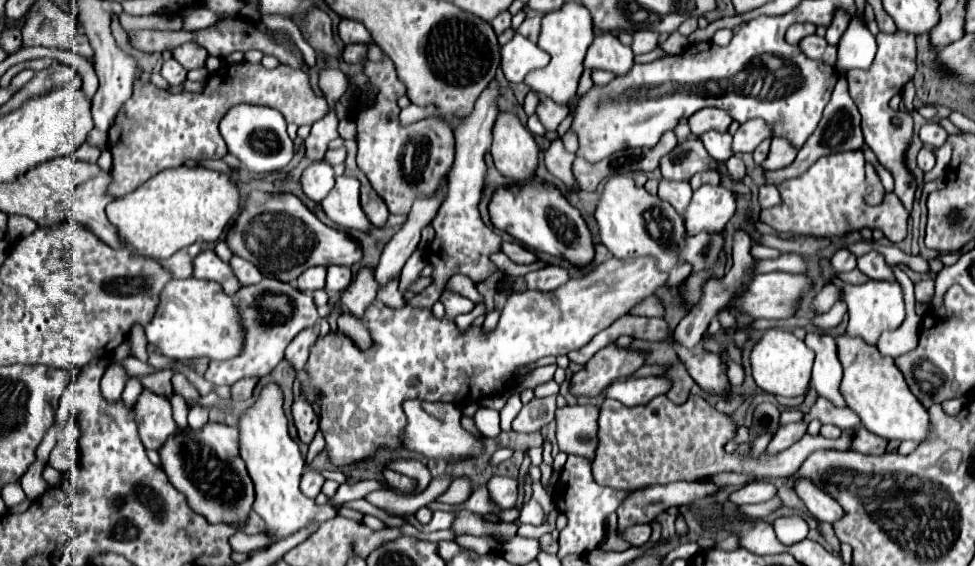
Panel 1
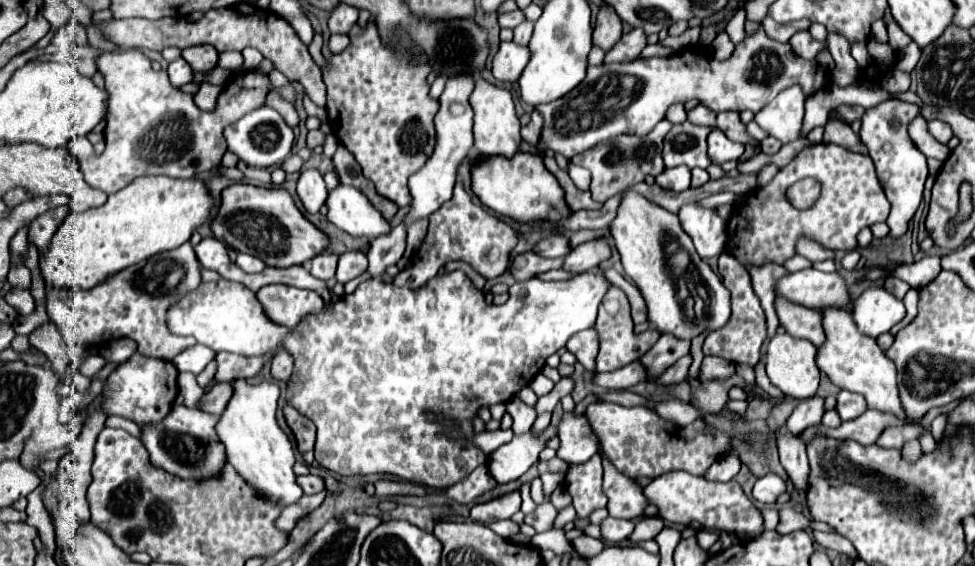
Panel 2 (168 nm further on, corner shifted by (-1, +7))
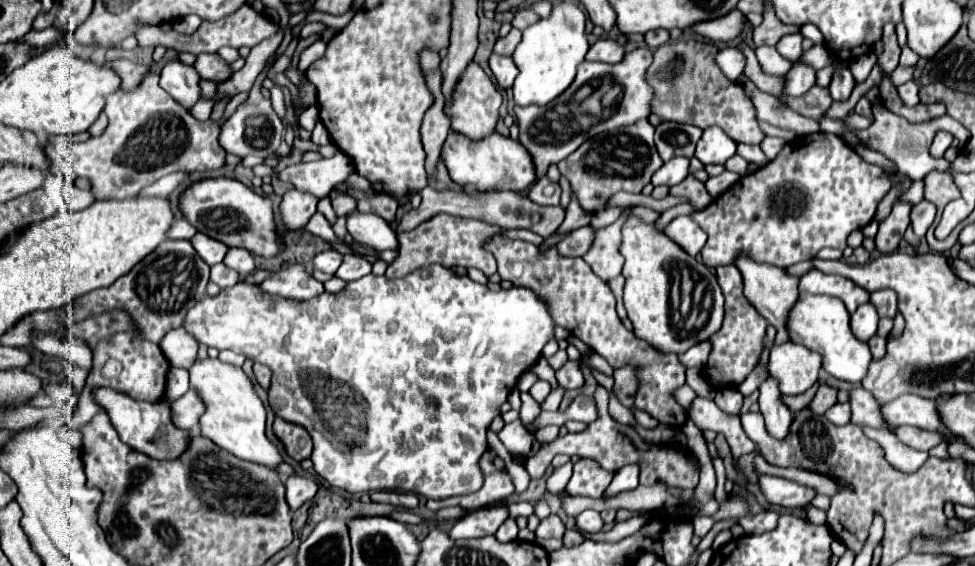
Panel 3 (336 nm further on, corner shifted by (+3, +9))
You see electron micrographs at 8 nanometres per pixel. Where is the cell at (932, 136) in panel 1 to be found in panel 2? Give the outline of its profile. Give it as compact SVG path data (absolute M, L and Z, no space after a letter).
M929 120L929 122L927 122L927 128L929 128L929 134L931 134L933 138L937 138L941 144L947 144L949 138L953 136L949 124L945 124L945 122L941 122L941 120Z

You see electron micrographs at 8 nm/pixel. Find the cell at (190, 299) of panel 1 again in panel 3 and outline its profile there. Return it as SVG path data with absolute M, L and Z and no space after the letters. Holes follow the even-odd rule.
M429 264L413 270L405 278L389 280L385 276L369 274L361 280L349 282L341 292L329 294L323 292L313 300L293 300L277 294L269 294L261 290L259 284L237 282L235 286L221 290L217 296L205 296L197 306L193 306L185 318L185 328L195 336L197 342L205 346L213 346L217 350L233 350L251 358L253 362L261 362L271 368L271 386L269 386L269 404L275 416L285 422L293 422L303 426L313 438L313 468L315 472L333 488L345 492L373 492L373 490L391 490L391 492L411 492L421 494L425 498L443 500L451 496L471 494L483 486L483 472L479 468L481 454L487 446L487 430L495 416L501 414L501 404L507 400L509 392L515 388L519 376L529 370L537 358L541 356L543 346L553 338L555 322L547 312L547 306L533 296L527 288L513 286L511 290L493 292L483 284L473 282L469 276L459 276L455 272L445 270L443 266ZM429 398L437 402L437 406L429 404Z

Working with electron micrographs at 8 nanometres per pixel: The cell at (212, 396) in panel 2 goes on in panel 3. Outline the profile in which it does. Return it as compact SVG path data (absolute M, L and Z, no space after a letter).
M193 390L183 394L175 402L171 402L169 406L171 406L171 420L173 420L175 428L197 430L197 422L199 422L203 406L201 406L201 400L193 394Z

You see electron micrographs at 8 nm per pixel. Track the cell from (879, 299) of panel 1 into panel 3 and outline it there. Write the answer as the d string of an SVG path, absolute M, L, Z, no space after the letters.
M861 304L855 310L855 314L851 316L851 332L861 342L867 342L871 336L875 336L877 322L879 322L879 316L877 316L875 306L873 304Z

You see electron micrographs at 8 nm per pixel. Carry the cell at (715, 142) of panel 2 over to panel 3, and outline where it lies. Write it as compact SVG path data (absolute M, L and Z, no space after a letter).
M717 126L703 132L701 140L697 142L695 158L703 164L725 164L737 150L737 144Z

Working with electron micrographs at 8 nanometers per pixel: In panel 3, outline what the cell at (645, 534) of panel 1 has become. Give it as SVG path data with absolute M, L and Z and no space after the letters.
M585 510L585 512L581 512L581 514L575 518L575 524L577 524L579 530L591 532L591 534L595 534L595 532L599 532L599 530L603 528L603 520L601 520L599 512L595 512L595 510Z

